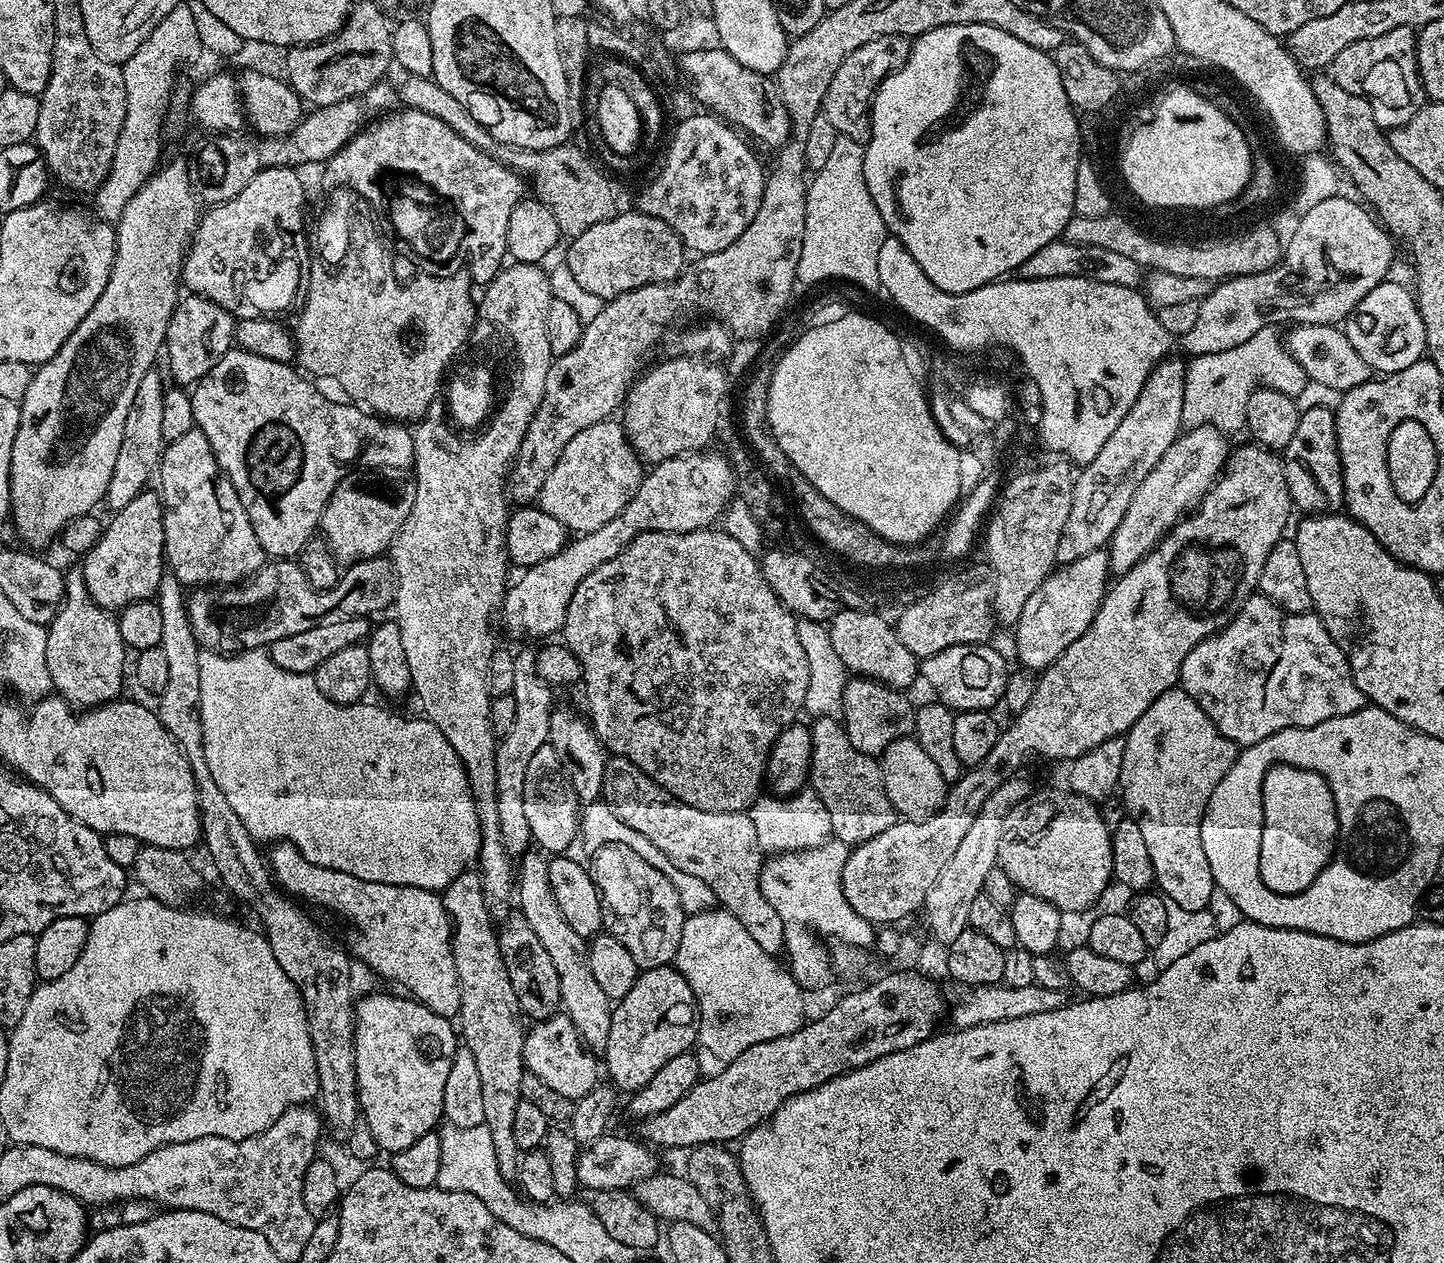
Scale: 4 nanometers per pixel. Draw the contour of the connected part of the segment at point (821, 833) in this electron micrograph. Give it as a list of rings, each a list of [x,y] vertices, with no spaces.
[[[801,790],[781,798],[775,794],[764,794],[750,809],[754,830],[758,830],[758,842],[768,854],[799,853],[808,849],[819,849],[833,839],[830,813],[821,798],[811,790]]]

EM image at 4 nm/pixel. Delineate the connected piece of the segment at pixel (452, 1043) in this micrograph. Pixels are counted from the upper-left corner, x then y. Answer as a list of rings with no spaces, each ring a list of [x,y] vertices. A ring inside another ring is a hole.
[[[376,992],[373,996],[364,996],[355,1001],[354,1004],[354,1031],[356,1034],[356,1093],[360,1099],[360,1111],[362,1118],[370,1126],[370,1134],[374,1134],[374,1142],[377,1149],[386,1150],[391,1154],[398,1150],[406,1150],[406,1146],[414,1146],[418,1138],[425,1136],[427,1132],[433,1131],[441,1123],[444,1115],[444,1095],[446,1094],[446,1077],[450,1074],[452,1059],[458,1047],[458,1032],[453,1021],[439,1016],[420,1003],[417,999],[409,998],[407,995],[387,996],[384,992]]]

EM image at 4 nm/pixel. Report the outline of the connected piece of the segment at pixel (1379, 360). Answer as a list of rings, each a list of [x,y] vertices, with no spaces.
[[[1389,278],[1370,290],[1358,306],[1342,321],[1342,331],[1359,357],[1372,367],[1373,373],[1387,374],[1414,366],[1428,346],[1420,308],[1411,287],[1403,288]]]

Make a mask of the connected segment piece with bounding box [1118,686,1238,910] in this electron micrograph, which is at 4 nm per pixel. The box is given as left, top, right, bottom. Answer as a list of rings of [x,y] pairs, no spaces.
[[[1179,686],[1166,689],[1142,714],[1142,718],[1138,718],[1138,722],[1134,722],[1134,726],[1123,737],[1122,743],[1124,743],[1124,761],[1121,759],[1118,764],[1120,774],[1119,791],[1124,792],[1124,804],[1128,807],[1127,815],[1138,822],[1138,830],[1142,830],[1142,838],[1146,841],[1146,851],[1150,854],[1150,862],[1154,862],[1155,887],[1171,903],[1182,906],[1182,910],[1202,910],[1207,908],[1210,902],[1210,894],[1217,886],[1210,874],[1210,862],[1206,862],[1206,850],[1202,850],[1204,811],[1208,808],[1208,803],[1218,786],[1218,782],[1222,782],[1222,778],[1230,770],[1230,766],[1234,766],[1238,755],[1238,745],[1226,739],[1218,730],[1218,726],[1214,726],[1214,722],[1210,722],[1210,718],[1202,710],[1202,706],[1198,706],[1198,702],[1194,702],[1194,698],[1190,698],[1190,694],[1186,694],[1184,689]]]

